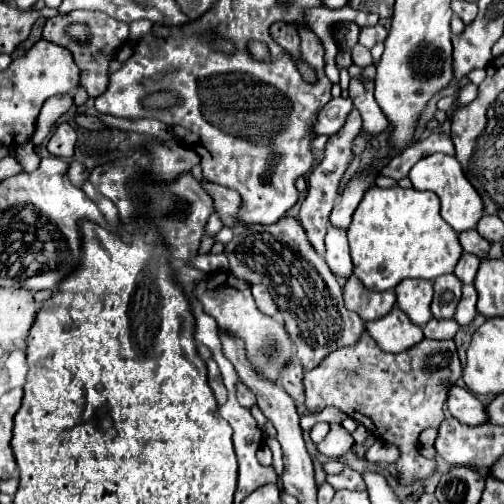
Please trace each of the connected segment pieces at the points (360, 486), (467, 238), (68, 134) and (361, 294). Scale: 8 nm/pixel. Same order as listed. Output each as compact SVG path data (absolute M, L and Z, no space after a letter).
M347 467L339 475L327 475L327 483L333 489L349 489L349 491L365 491L367 489L363 477L357 471L353 471L351 467Z
M469 229L469 231L459 233L459 241L461 241L463 251L473 253L473 255L477 255L479 259L487 257L489 247L491 247L491 243L487 243L487 239L483 239L475 229Z
M60 124L50 138L47 149L57 157L72 157L76 145L77 134L68 124Z
M355 275L347 279L343 287L343 299L345 299L345 307L355 311L363 321L381 319L395 305L393 291L383 291L383 293L367 291L367 287L363 287L363 283Z

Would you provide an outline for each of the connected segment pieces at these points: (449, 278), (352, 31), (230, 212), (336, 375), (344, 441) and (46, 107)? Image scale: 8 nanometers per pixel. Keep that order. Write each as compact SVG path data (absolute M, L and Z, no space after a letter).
M453 273L439 275L439 279L433 281L435 295L433 295L431 311L435 319L453 319L461 299L461 287L463 283Z
M339 21L331 29L331 37L339 49L351 49L359 37L359 25L351 21Z
M201 181L201 185L211 195L213 203L215 203L215 211L221 217L223 225L235 229L235 225L237 225L237 217L235 215L237 215L239 207L241 207L239 193L233 191L233 189L227 189L227 187L219 187L219 185L211 183L211 181Z
M365 333L357 345L333 351L319 367L303 377L305 405L311 413L335 405L351 419L365 425L373 437L397 445L401 449L401 457L395 463L399 479L411 485L431 477L435 471L435 461L419 455L417 439L423 429L441 425L447 391L461 379L461 373L457 347L451 339L423 339L409 351L393 355L385 353L371 335Z
M333 423L333 425L331 425L331 431L329 431L327 437L317 445L317 449L319 449L323 455L327 455L327 457L337 459L337 457L349 453L353 445L355 445L355 441L353 441L351 433L345 431L341 425Z
M59 93L59 95L53 95L51 99L47 99L43 103L43 109L41 109L39 119L37 119L37 131L35 131L33 139L31 139L35 147L43 145L49 131L57 123L57 119L61 115L65 115L71 109L71 105L73 105L73 93Z

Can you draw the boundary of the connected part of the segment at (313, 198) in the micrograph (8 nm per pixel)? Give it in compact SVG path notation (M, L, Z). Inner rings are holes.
M351 109L351 113L347 115L345 119L345 125L339 129L339 133L331 135L327 145L325 145L325 153L323 153L323 159L317 167L311 169L309 177L307 177L307 197L303 199L303 205L301 205L301 213L299 213L299 221L309 237L309 243L315 247L317 253L325 253L325 233L327 233L327 227L329 227L329 213L337 201L337 195L339 195L339 181L345 173L345 169L349 167L351 159L353 159L353 153L351 153L351 143L353 139L361 133L361 115L357 109Z

